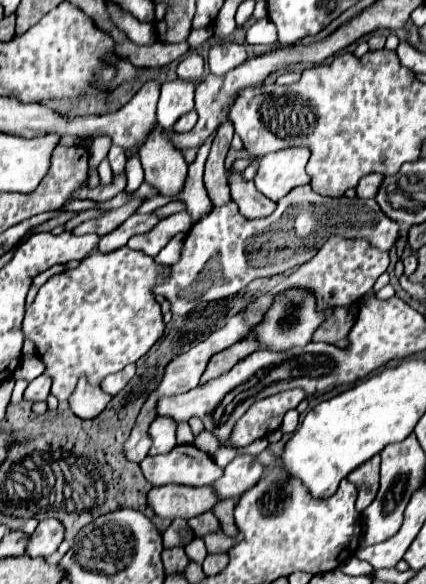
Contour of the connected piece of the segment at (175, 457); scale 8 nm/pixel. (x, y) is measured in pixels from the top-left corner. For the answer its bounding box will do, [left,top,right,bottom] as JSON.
[140,445,224,487]

